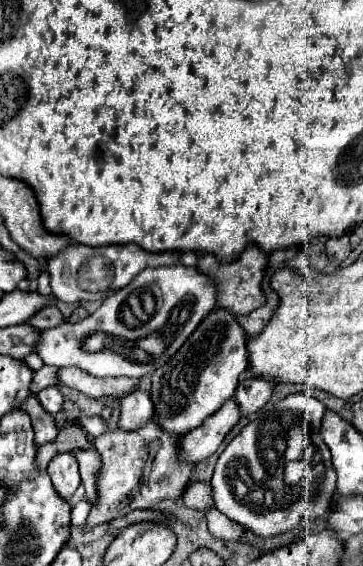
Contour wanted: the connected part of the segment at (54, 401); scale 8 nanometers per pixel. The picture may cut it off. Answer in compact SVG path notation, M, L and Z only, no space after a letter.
M49 386L49 388L41 390L41 392L37 394L37 398L39 398L41 406L43 406L49 414L57 414L57 412L61 410L61 406L63 406L63 394L59 392L57 386Z

